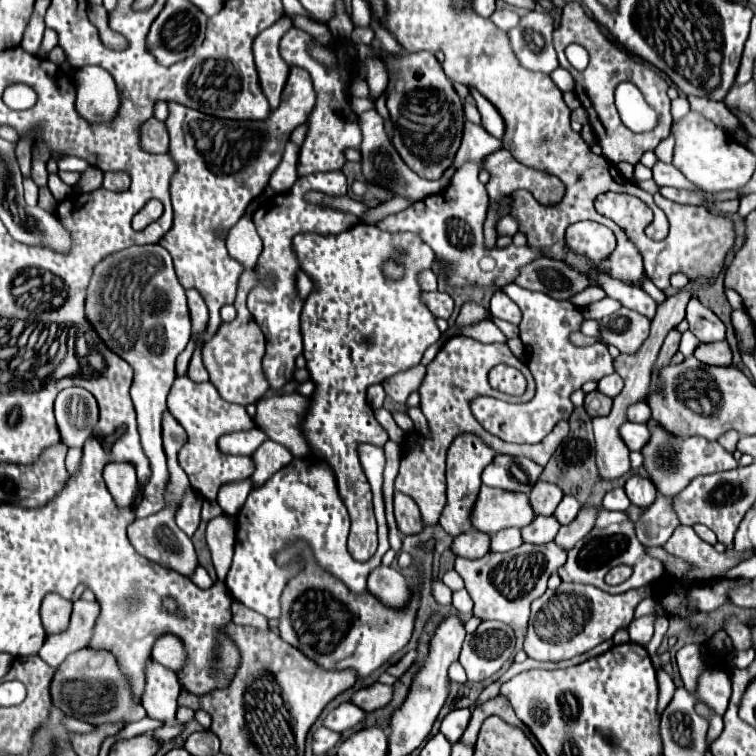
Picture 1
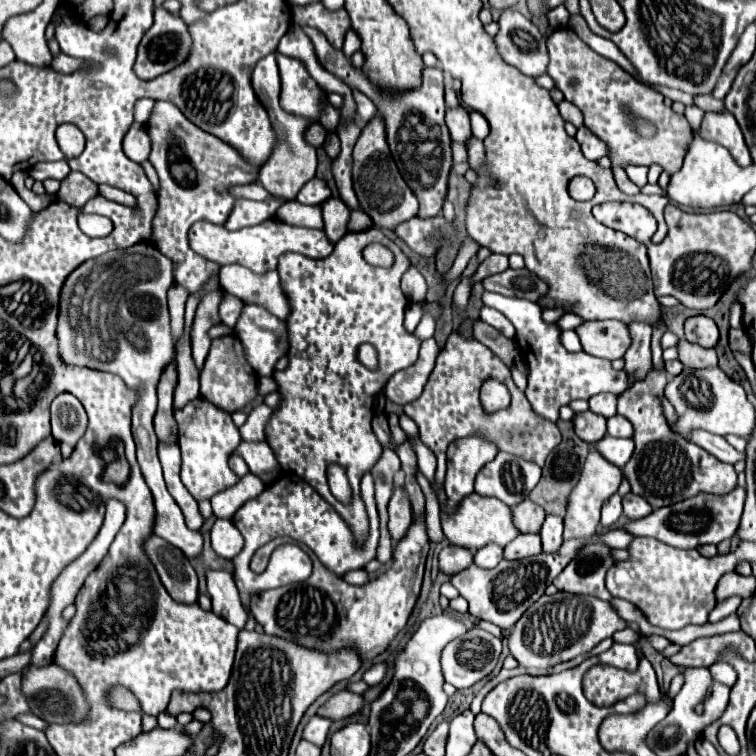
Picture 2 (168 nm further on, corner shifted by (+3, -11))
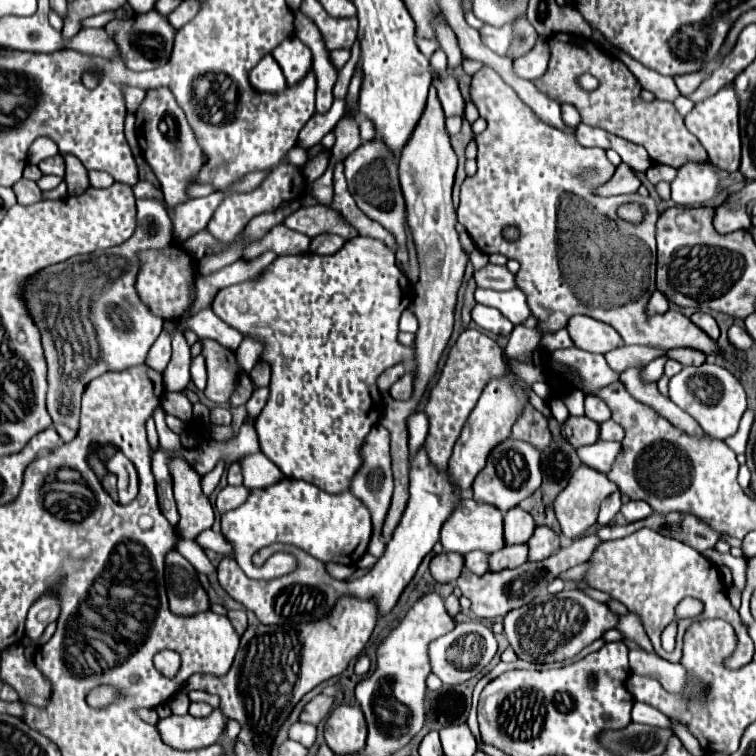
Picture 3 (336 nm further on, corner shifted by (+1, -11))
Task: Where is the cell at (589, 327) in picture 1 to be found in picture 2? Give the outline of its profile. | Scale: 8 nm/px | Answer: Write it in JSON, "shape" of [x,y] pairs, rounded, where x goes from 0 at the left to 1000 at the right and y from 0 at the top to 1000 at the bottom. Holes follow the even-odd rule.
{"shape":[[[749,437],[749,439],[743,439],[743,442],[741,442],[741,452],[746,455],[746,460],[749,460],[751,466],[767,466],[767,463],[770,463],[767,450],[765,450],[765,444],[762,444],[759,437]]]}

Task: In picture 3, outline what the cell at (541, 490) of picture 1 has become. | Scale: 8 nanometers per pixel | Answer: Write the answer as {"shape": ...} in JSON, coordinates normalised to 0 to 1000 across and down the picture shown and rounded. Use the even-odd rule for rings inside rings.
{"shape":[[[688,669],[677,672],[675,677],[667,680],[667,709],[669,709],[669,720],[690,720],[698,717],[701,709],[709,701],[709,690],[706,685],[690,675]]]}

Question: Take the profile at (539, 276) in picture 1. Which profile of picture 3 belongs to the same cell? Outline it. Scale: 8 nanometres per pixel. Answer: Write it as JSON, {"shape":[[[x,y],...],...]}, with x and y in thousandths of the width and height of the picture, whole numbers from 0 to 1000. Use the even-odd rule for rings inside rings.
{"shape":[[[646,349],[638,357],[627,360],[627,370],[632,381],[648,381],[648,384],[683,381],[683,365],[669,352],[656,352],[656,349]]]}

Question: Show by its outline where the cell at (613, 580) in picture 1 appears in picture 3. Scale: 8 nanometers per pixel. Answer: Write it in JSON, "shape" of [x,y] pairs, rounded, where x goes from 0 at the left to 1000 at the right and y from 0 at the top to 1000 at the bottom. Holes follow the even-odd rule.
{"shape":[[[852,698],[828,712],[796,717],[786,730],[786,738],[780,738],[780,743],[783,743],[783,749],[775,757],[775,767],[783,772],[783,778],[804,783],[812,794],[823,796],[833,810],[839,810],[847,817],[847,823],[873,870],[889,876],[889,868],[899,868],[899,831],[910,831],[915,825],[915,820],[897,823],[897,844],[894,844],[894,857],[889,865],[881,865],[876,860],[873,839],[892,820],[892,815],[894,815],[892,807],[894,807],[894,799],[902,794],[902,788],[918,788],[931,796],[931,810],[929,810],[926,820],[929,817],[931,820],[955,817],[955,820],[966,823],[968,831],[974,833],[976,857],[971,862],[971,868],[966,870],[966,884],[979,884],[995,873],[997,852],[987,836],[987,828],[979,820],[979,812],[968,804],[968,799],[960,788],[960,780],[950,765],[950,751],[942,743],[937,743],[918,725],[913,725],[892,712],[876,709],[860,698]]]}

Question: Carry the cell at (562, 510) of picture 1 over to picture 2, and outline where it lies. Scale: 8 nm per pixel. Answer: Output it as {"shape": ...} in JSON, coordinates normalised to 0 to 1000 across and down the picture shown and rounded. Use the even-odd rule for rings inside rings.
{"shape":[[[722,683],[714,701],[714,712],[717,712],[717,730],[722,733],[735,730],[743,720],[743,685]]]}

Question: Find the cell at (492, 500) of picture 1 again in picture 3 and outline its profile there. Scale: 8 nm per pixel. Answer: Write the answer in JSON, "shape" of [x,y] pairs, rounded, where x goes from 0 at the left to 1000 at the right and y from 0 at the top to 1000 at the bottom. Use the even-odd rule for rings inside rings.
{"shape":[[[608,659],[608,664],[603,667],[603,672],[598,675],[598,680],[593,683],[593,688],[585,696],[582,717],[585,717],[587,728],[606,730],[611,735],[624,728],[640,728],[640,730],[651,733],[659,725],[669,722],[669,717],[667,717],[667,683],[651,667],[630,664],[627,659]]]}

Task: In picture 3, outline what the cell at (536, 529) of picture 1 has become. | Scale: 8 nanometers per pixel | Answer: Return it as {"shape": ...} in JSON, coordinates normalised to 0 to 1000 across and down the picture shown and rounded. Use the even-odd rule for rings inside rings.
{"shape":[[[675,720],[648,733],[648,754],[667,754],[688,749],[698,741],[698,720]]]}

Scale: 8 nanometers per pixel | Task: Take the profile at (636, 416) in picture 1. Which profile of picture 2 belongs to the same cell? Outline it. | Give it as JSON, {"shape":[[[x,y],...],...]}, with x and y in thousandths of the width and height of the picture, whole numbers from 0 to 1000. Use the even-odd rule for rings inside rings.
{"shape":[[[810,550],[804,553],[804,574],[815,577],[815,579],[836,579],[836,561],[831,556],[825,556],[825,550]]]}

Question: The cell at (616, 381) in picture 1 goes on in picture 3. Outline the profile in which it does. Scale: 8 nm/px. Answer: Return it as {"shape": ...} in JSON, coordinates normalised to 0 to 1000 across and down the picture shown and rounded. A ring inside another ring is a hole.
{"shape":[[[778,521],[775,524],[775,550],[788,556],[791,561],[796,561],[796,558],[807,556],[807,540],[796,526],[791,526],[786,521]]]}

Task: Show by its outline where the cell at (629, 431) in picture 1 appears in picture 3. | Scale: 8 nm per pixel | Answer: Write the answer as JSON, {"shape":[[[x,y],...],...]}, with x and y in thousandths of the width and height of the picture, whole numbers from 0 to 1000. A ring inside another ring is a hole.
{"shape":[[[791,582],[783,590],[770,590],[765,593],[765,603],[770,603],[770,614],[791,622],[791,624],[807,624],[810,614],[815,611],[817,601],[823,598],[820,585],[802,585]]]}

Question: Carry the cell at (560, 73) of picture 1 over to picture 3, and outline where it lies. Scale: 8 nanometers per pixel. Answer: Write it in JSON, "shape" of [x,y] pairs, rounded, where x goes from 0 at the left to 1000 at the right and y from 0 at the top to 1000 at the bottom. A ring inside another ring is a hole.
{"shape":[[[712,48],[709,61],[680,82],[680,93],[688,103],[712,106],[720,101],[725,90],[725,71],[728,71],[728,61],[722,56],[725,56],[722,48]]]}

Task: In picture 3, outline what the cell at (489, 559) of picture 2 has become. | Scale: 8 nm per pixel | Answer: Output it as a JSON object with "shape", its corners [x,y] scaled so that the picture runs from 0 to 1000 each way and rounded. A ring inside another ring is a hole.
{"shape":[[[630,728],[630,730],[622,730],[614,735],[614,746],[622,757],[627,759],[643,759],[648,754],[646,749],[646,738],[648,733],[646,730],[638,730],[638,728]]]}

